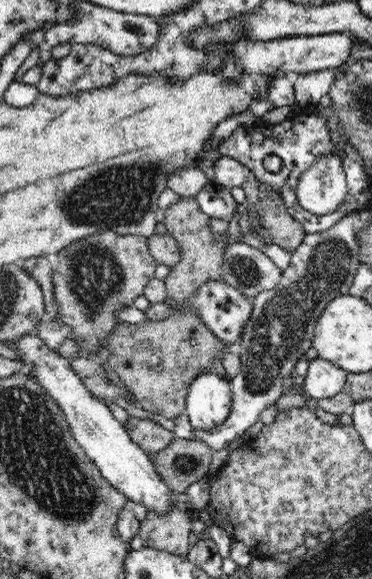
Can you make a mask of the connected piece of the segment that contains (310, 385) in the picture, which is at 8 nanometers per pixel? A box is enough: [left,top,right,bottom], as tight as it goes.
[304,357,347,399]

